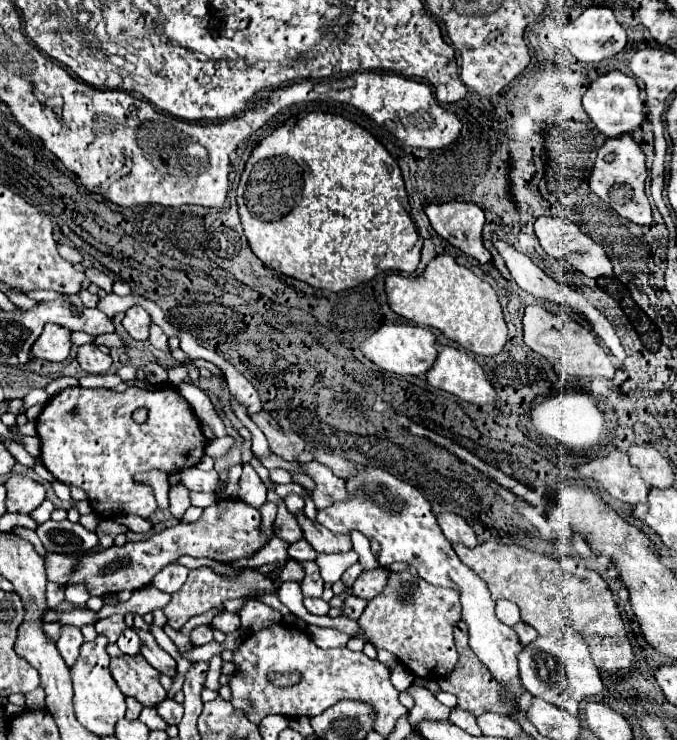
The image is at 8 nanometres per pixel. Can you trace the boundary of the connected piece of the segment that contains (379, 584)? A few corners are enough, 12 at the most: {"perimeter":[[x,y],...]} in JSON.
{"perimeter":[[382,567],[364,571],[352,585],[360,599],[382,593],[388,573]]}

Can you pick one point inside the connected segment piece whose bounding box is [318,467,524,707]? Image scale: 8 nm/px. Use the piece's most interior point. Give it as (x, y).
(384, 508)

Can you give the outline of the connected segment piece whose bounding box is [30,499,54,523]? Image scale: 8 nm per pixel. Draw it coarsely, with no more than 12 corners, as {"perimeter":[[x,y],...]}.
{"perimeter":[[46,499],[32,515],[38,523],[50,519],[54,505]]}

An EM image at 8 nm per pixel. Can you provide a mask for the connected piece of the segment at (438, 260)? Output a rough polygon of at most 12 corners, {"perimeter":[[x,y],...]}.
{"perimeter":[[450,255],[388,275],[396,315],[466,351],[508,341],[496,291]]}

